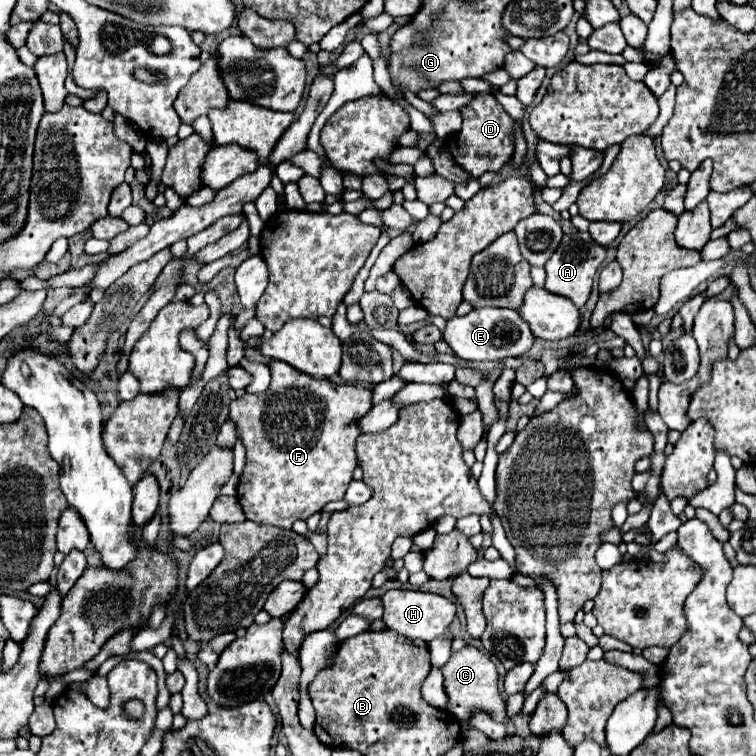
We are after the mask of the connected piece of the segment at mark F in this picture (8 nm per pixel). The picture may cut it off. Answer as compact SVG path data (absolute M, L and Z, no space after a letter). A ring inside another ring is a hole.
M275 359L269 361L269 371L271 385L267 391L259 395L247 393L231 401L229 419L235 423L237 439L247 451L237 499L249 521L291 529L297 519L309 519L327 503L345 497L353 469L357 467L355 439L361 435L357 421L373 407L373 391L355 385L337 385L329 379L311 379L311 375L299 375L299 371Z

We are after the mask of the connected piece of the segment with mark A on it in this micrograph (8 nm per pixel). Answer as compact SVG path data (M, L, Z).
M577 231L571 235L563 235L559 247L555 249L555 253L551 255L551 259L545 265L545 269L547 269L545 289L549 293L563 295L563 297L571 299L573 305L581 309L585 305L585 301L589 299L591 287L593 287L593 277L603 261L605 261L605 249L599 243L595 243L589 233Z

